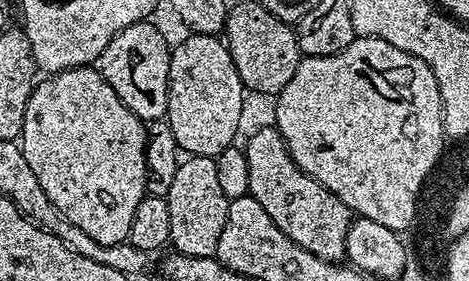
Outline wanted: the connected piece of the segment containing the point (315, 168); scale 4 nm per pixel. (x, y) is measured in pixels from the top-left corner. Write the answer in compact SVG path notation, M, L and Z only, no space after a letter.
M362 35L353 38L351 45L347 45L347 49L334 55L311 55L302 58L295 75L276 95L276 100L277 108L274 119L276 129L283 137L295 165L299 165L299 169L303 173L307 173L315 181L319 181L319 185L323 185L331 193L335 193L335 197L339 197L339 201L343 201L343 205L347 205L354 216L379 221L379 225L387 225L387 229L398 233L405 233L405 230L415 223L418 218L421 193L428 180L430 164L434 164L442 158L441 150L444 149L445 143L447 144L439 85L435 81L435 73L431 73L431 69L422 59L411 53L403 53L403 49L395 49L395 45L387 45L387 41Z

